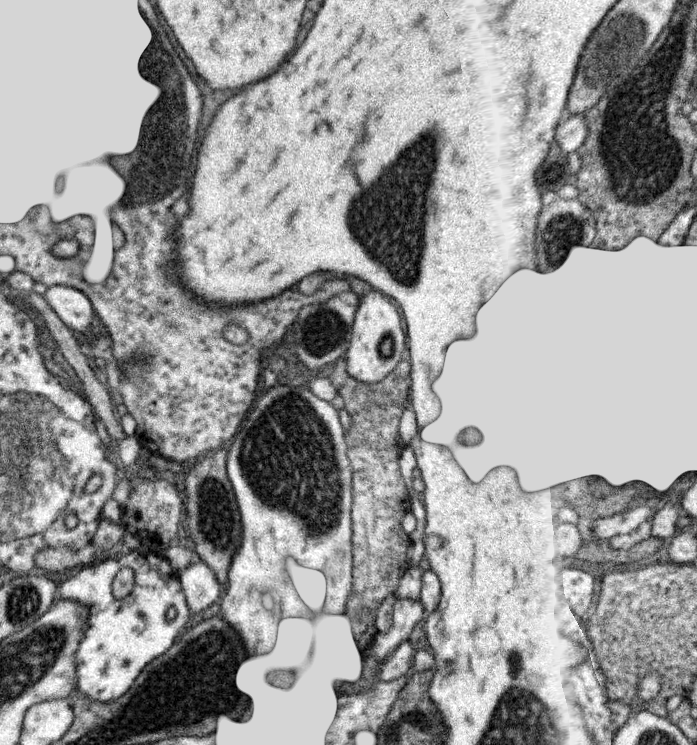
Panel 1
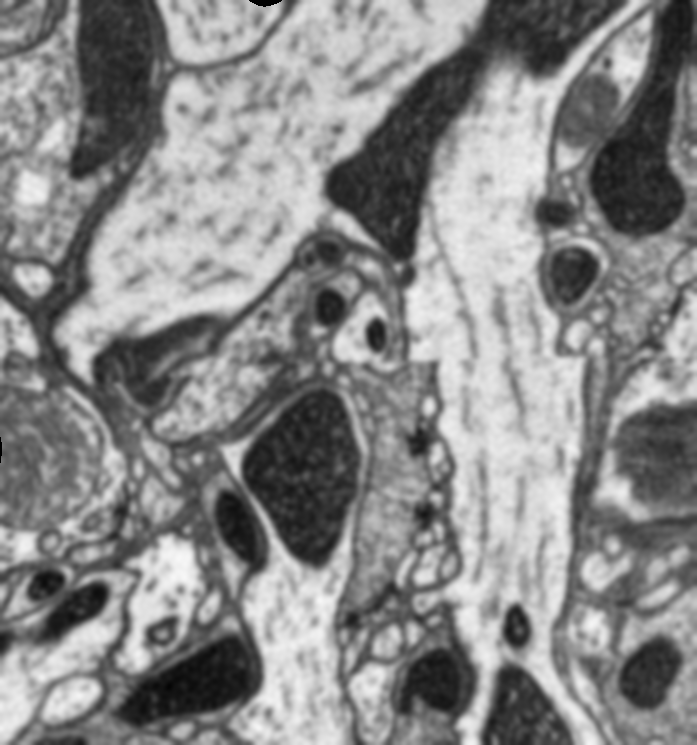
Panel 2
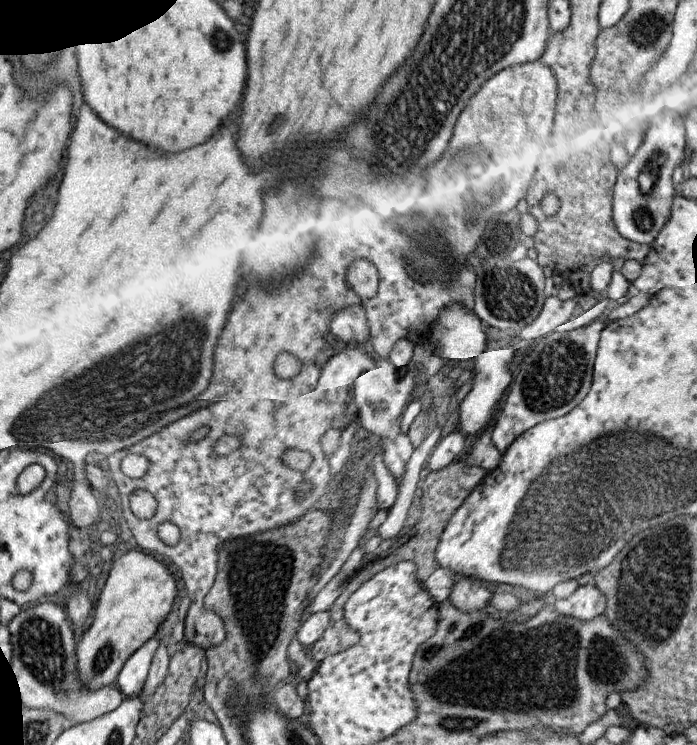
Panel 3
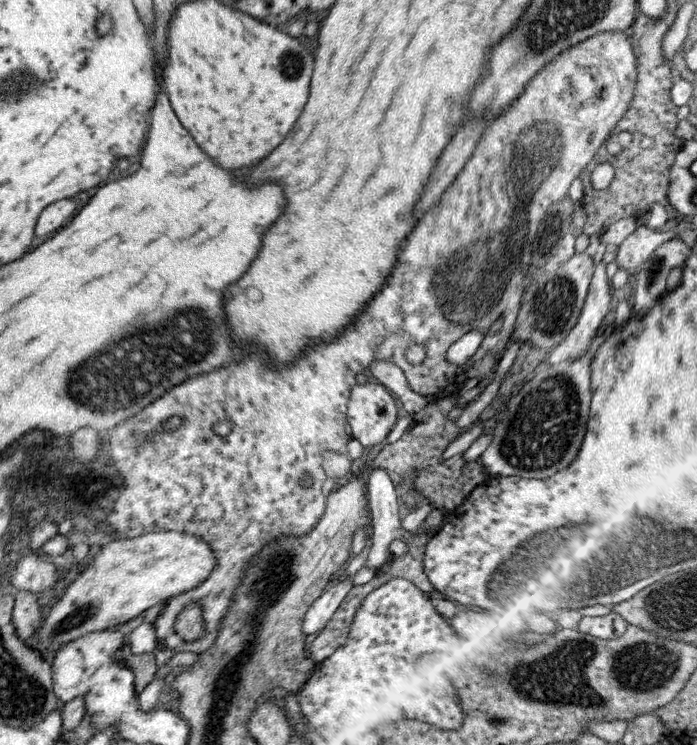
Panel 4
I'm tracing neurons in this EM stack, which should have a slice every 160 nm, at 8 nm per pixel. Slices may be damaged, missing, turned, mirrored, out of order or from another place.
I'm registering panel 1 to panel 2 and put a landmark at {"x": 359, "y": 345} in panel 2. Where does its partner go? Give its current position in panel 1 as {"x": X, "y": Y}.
{"x": 368, "y": 373}

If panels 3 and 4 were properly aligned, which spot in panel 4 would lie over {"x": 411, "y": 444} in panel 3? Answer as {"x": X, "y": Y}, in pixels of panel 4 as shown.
{"x": 390, "y": 466}

